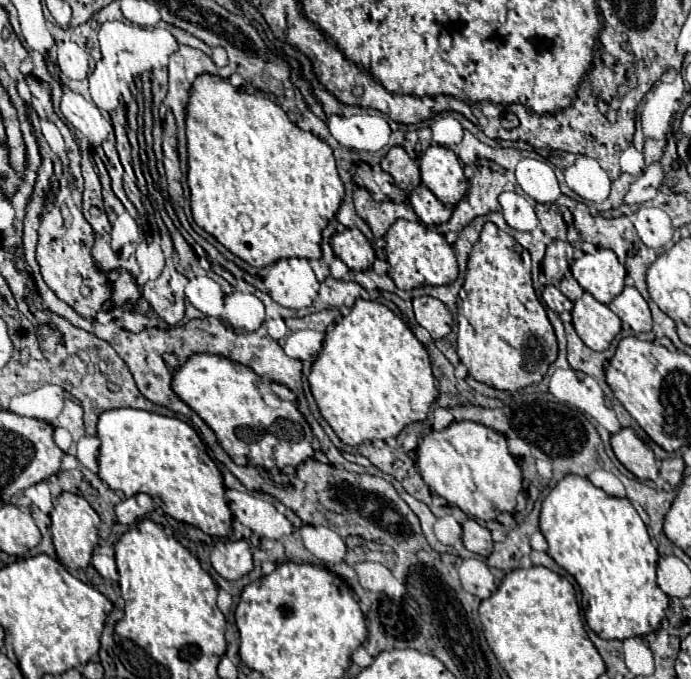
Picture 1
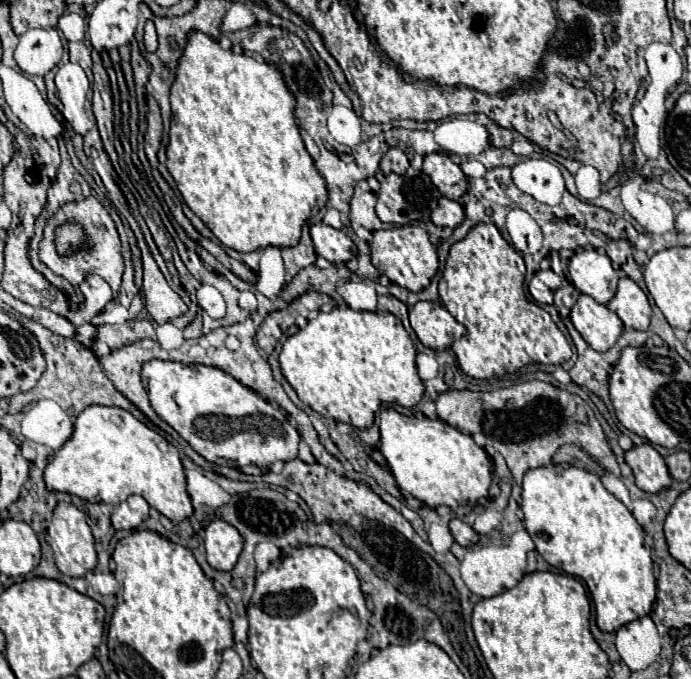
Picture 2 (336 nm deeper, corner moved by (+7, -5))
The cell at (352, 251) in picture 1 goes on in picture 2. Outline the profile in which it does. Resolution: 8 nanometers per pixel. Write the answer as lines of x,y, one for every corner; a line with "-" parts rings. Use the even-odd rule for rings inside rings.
316,223
310,227
310,237
314,241
316,253
330,263
346,263
348,259
356,257
356,245
348,235
344,235
340,229
334,229
324,223

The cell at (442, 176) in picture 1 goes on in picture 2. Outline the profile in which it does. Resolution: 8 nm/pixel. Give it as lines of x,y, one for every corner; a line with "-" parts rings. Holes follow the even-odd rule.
430,153
424,157
424,173
432,179
438,191
448,199
462,199
468,179
462,169
444,153

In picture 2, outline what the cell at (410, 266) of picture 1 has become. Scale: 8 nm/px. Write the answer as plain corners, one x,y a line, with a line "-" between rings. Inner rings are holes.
404,225
404,227
394,227
386,231
376,231
374,241
370,245
372,251
372,265
386,275
392,283
406,287
410,291
422,291
430,285
430,279
438,271
438,255
436,247
430,243
426,229
416,227
416,225

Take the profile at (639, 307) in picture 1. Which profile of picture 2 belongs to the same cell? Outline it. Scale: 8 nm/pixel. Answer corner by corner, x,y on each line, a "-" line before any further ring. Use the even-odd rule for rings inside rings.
630,277
620,279
618,291
608,303
608,309
622,319
626,329
636,329
636,331
648,329
648,323
652,317
648,297

